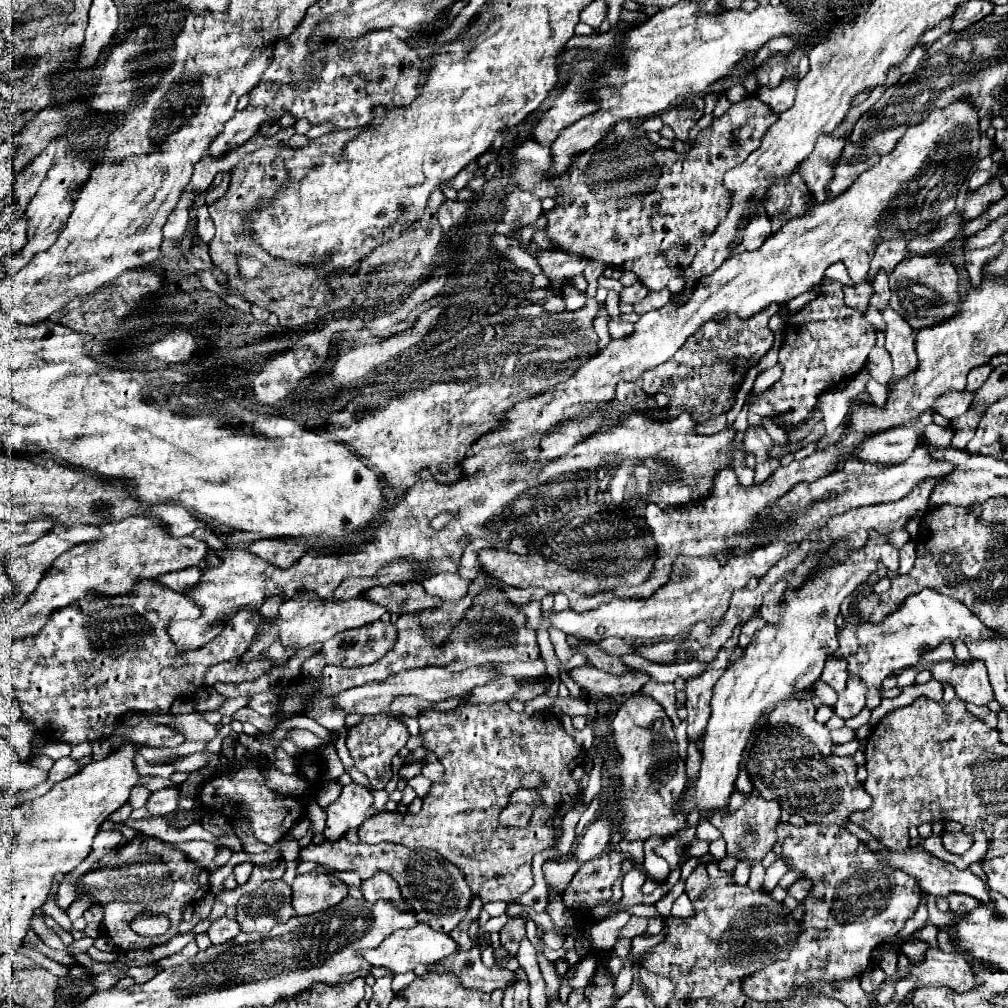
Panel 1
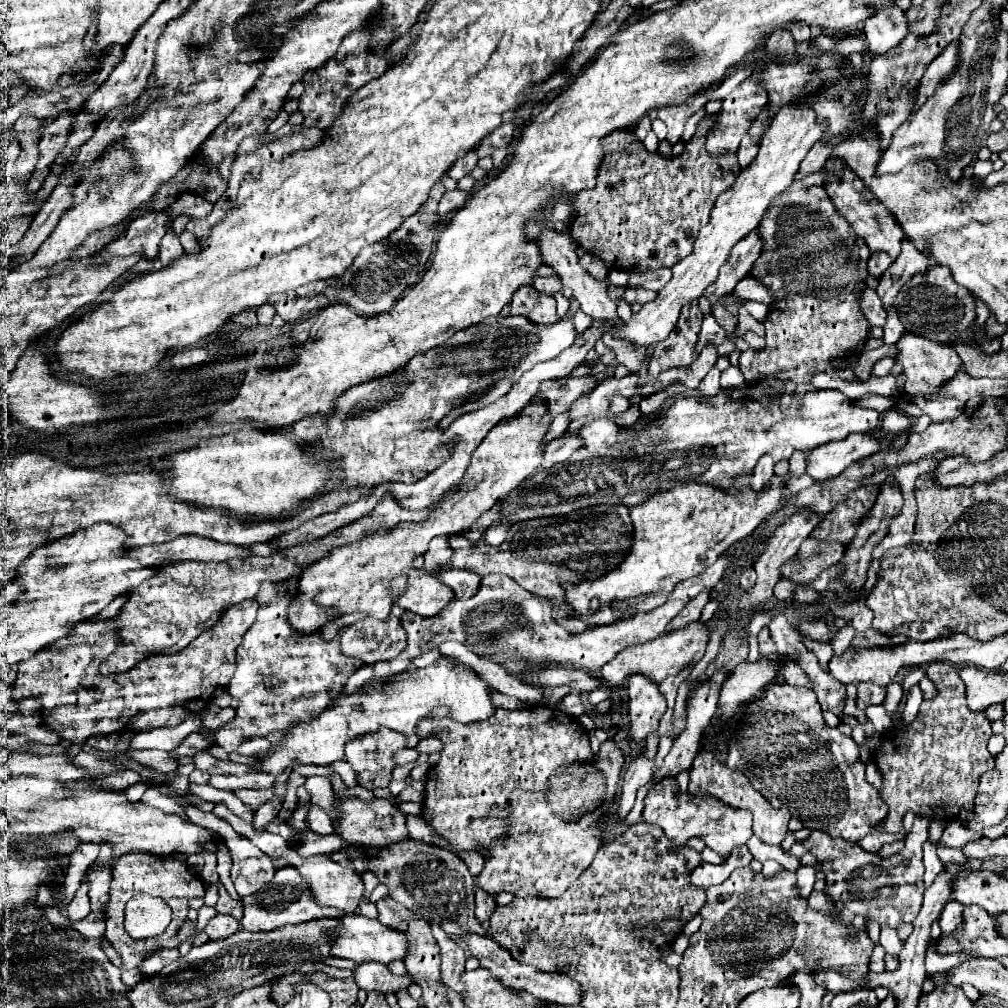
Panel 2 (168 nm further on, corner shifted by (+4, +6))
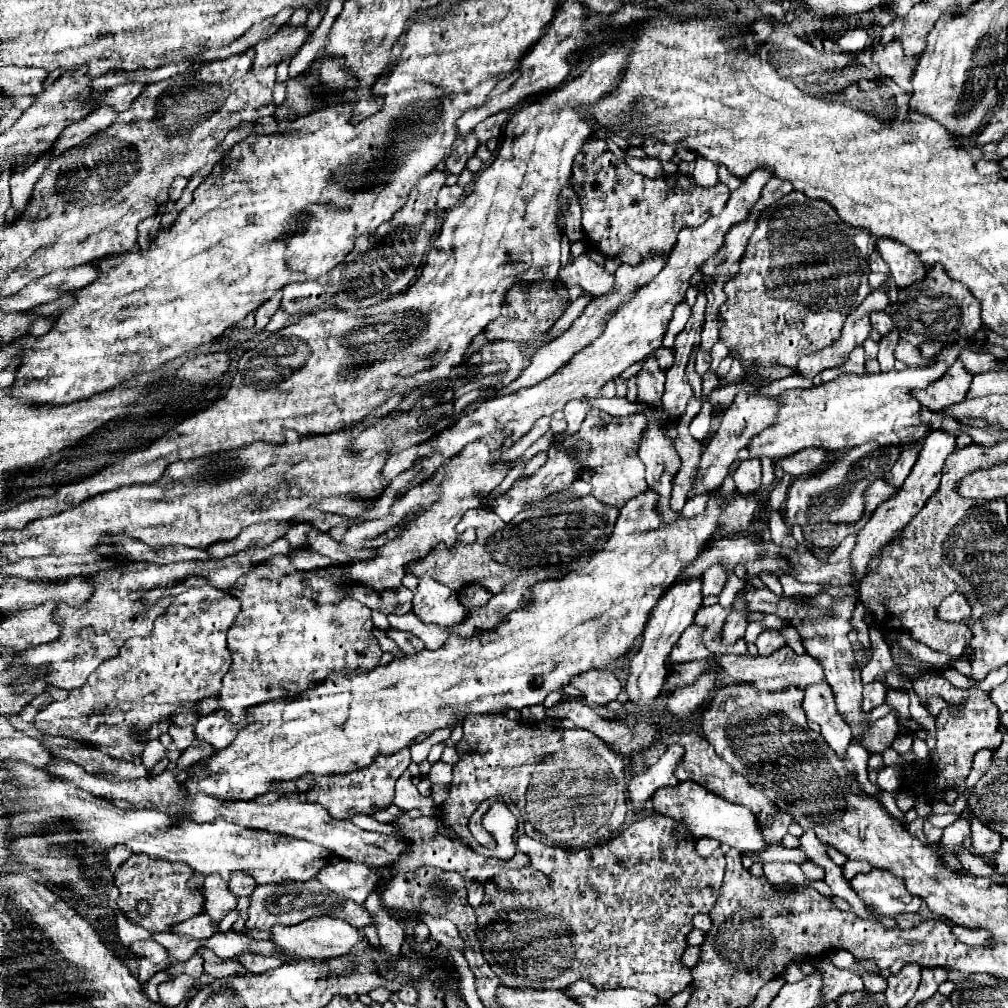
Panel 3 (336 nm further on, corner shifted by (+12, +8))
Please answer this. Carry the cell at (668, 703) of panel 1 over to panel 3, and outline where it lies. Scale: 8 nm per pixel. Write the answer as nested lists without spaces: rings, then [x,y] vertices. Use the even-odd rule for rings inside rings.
[[[692,625],[684,631],[682,639],[672,649],[670,663],[684,663],[684,661],[706,659],[706,657],[710,657],[710,651],[702,643],[702,629],[698,625]]]

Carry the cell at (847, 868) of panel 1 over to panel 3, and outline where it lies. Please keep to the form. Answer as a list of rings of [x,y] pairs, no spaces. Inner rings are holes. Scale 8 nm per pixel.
[[[872,869],[850,883],[864,903],[874,905],[874,909],[884,915],[896,917],[900,913],[916,913],[920,909],[920,899],[912,897],[902,879],[894,877],[890,871]]]

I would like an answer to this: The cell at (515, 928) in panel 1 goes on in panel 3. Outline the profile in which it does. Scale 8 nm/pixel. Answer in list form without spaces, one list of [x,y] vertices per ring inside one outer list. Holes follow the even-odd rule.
[[[646,815],[636,847],[628,847],[628,835],[624,837],[626,845],[622,849],[616,849],[614,843],[580,851],[560,847],[544,849],[542,861],[550,869],[544,875],[552,883],[546,891],[498,891],[494,881],[484,885],[484,901],[474,909],[476,933],[482,955],[502,985],[566,989],[582,979],[596,989],[632,987],[670,999],[692,983],[690,969],[682,963],[682,953],[688,947],[688,933],[694,927],[692,917],[696,913],[710,913],[710,907],[714,907],[720,895],[726,867],[724,853],[716,851],[710,857],[700,857],[694,849],[694,839],[682,831],[682,823],[674,823],[674,819],[664,815]],[[532,911],[538,911],[538,919],[528,917]]]

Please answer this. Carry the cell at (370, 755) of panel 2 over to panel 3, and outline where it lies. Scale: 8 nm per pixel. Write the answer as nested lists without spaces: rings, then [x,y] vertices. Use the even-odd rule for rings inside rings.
[[[402,749],[388,757],[378,757],[370,767],[354,771],[350,775],[325,775],[316,777],[312,789],[306,793],[310,801],[320,803],[334,819],[352,819],[354,815],[370,815],[392,805],[394,783],[412,763],[410,749]]]

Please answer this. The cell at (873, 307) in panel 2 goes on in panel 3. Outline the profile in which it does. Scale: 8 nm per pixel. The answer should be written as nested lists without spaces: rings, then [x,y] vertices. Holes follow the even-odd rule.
[[[876,311],[870,315],[872,319],[872,327],[880,333],[880,335],[888,335],[894,329],[894,323],[890,319],[890,315],[886,311]]]

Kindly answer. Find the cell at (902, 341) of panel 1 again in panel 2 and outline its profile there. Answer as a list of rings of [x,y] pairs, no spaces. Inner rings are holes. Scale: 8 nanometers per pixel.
[[[902,333],[902,337],[896,343],[896,363],[902,367],[902,375],[906,377],[906,393],[916,397],[916,395],[924,395],[924,393],[934,393],[942,381],[954,377],[962,365],[958,353],[954,353],[952,345],[944,345],[944,343],[936,343],[930,341],[922,335],[914,335],[914,333]]]

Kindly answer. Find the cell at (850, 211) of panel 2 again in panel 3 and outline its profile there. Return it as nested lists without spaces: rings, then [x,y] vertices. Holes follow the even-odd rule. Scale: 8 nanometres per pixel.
[[[878,239],[878,253],[892,269],[892,279],[898,289],[906,289],[926,277],[926,267],[908,247],[892,239]]]

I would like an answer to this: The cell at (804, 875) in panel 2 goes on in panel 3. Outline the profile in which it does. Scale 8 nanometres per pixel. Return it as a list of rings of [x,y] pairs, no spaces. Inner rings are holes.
[[[808,861],[808,863],[804,863],[802,865],[802,871],[804,871],[804,875],[808,877],[808,879],[812,879],[812,881],[818,881],[818,879],[824,879],[824,869],[820,867],[820,865],[816,865],[816,863],[812,863],[812,861]]]

